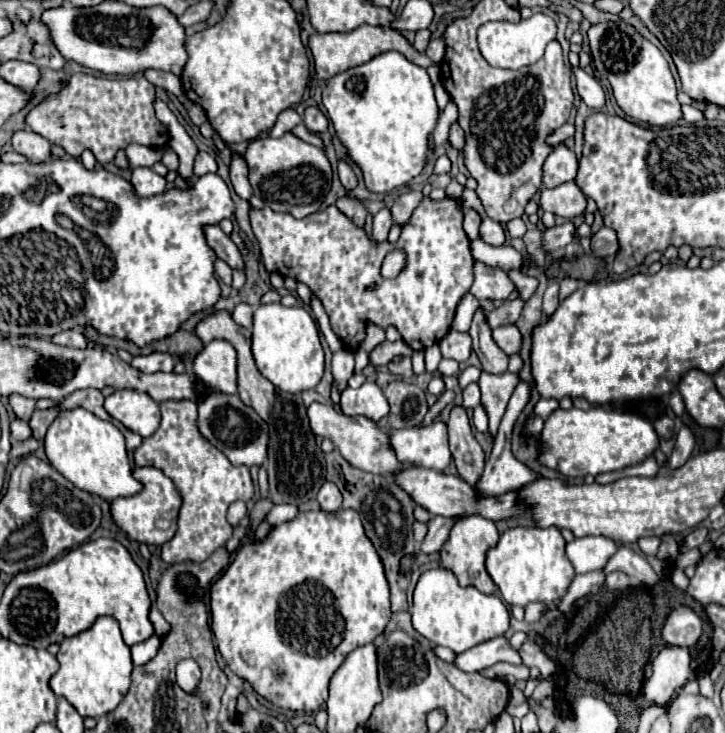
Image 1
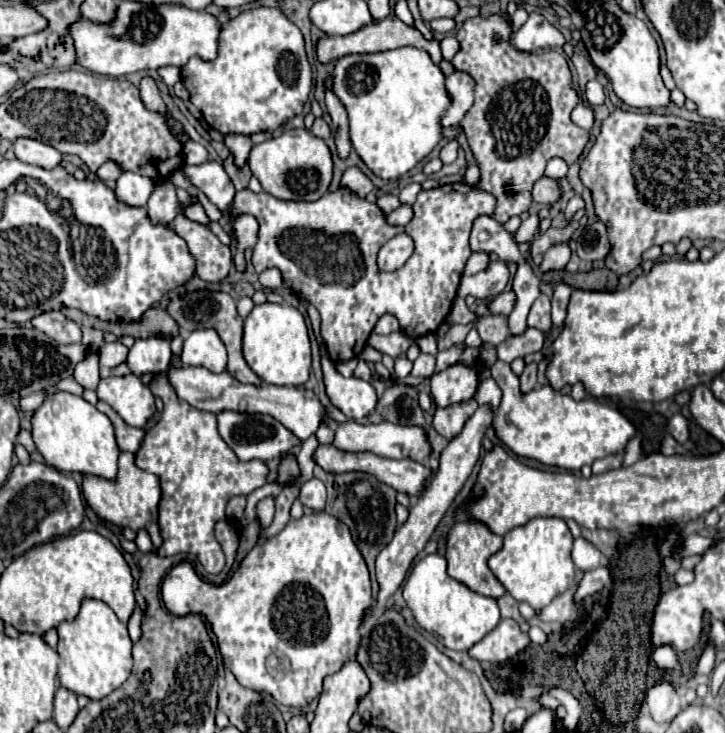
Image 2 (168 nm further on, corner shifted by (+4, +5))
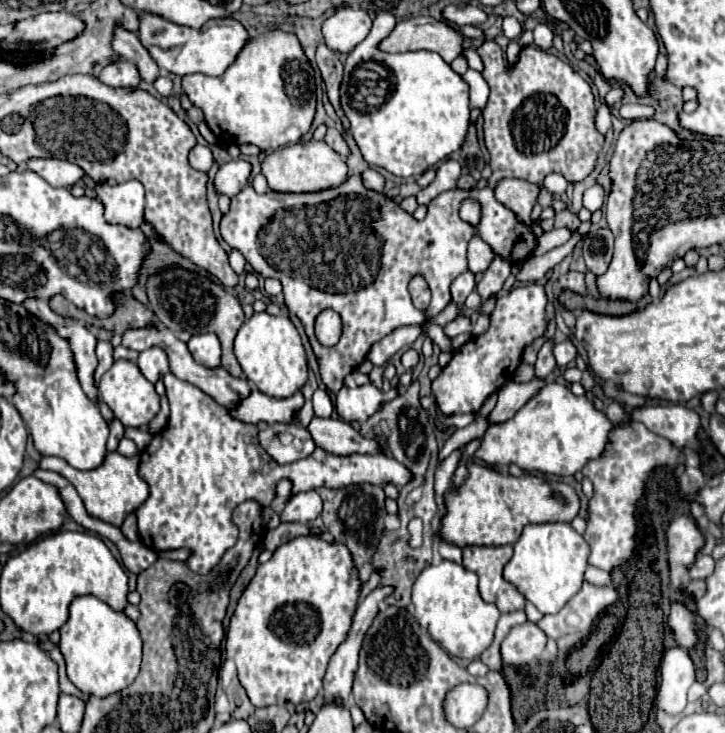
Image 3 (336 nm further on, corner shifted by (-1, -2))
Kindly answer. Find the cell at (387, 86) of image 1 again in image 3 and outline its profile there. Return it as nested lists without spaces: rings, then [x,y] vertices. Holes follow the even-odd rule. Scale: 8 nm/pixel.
[[[379,11],[372,23],[371,33],[347,55],[341,83],[341,109],[345,111],[351,125],[349,131],[369,165],[383,167],[397,177],[411,177],[425,173],[427,167],[461,149],[469,131],[469,85],[441,59],[441,55],[433,51],[381,51],[377,43],[393,31],[396,23],[397,19],[391,13]]]

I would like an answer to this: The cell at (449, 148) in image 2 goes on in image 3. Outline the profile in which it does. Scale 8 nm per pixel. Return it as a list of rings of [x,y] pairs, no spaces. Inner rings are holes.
[[[449,159],[445,163],[441,163],[433,183],[429,183],[425,189],[421,189],[417,193],[417,203],[419,205],[429,205],[429,201],[435,199],[437,195],[441,195],[441,193],[445,193],[449,189],[455,189],[459,175],[461,175],[461,167],[459,167],[457,161]]]

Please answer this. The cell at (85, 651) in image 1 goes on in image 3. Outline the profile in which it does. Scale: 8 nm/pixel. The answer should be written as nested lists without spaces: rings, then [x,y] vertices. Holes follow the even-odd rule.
[[[83,595],[69,605],[69,619],[59,631],[59,649],[67,663],[67,677],[81,693],[107,697],[129,687],[139,675],[143,641],[137,625],[123,611],[113,611],[93,595]]]

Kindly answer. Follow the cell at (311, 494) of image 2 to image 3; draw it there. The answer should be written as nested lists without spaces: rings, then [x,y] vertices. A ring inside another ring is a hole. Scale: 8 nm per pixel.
[[[305,491],[297,493],[291,501],[287,501],[279,517],[283,523],[309,523],[321,513],[321,507],[323,501],[317,491]]]

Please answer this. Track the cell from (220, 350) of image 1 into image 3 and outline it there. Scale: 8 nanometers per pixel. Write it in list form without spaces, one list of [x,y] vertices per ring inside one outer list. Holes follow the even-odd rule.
[[[193,335],[187,343],[193,359],[205,367],[219,367],[221,365],[221,345],[217,335]]]

